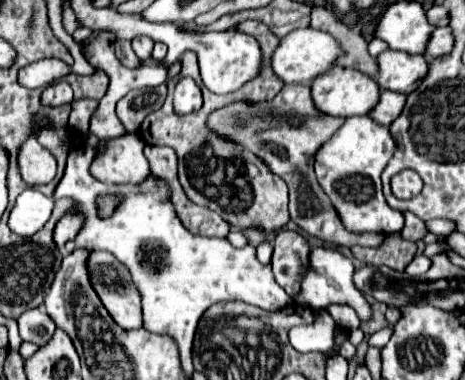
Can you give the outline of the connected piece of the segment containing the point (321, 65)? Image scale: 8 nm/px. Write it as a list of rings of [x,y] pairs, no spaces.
[[[306,27],[306,29],[294,29],[286,37],[282,37],[278,43],[278,49],[272,53],[270,63],[272,63],[274,75],[284,83],[302,83],[302,81],[312,81],[316,75],[328,71],[340,53],[342,51],[330,33]]]

